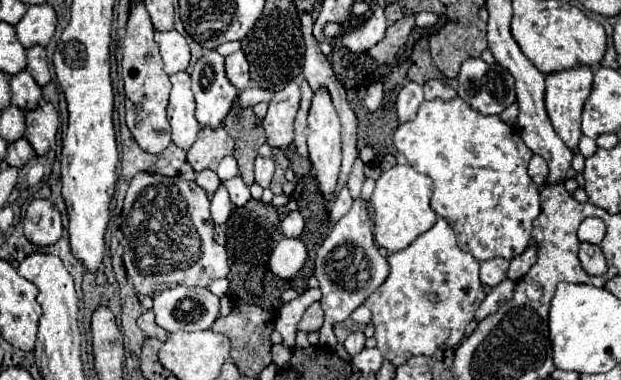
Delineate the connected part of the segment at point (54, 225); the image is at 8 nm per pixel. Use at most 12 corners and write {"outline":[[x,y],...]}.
{"outline":[[50,200],[26,210],[24,234],[36,246],[62,236],[60,210]]}

